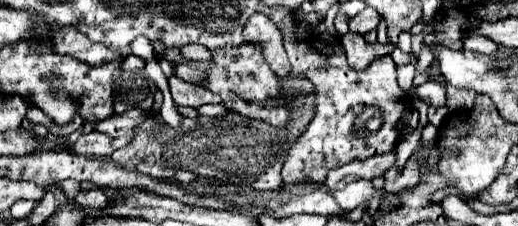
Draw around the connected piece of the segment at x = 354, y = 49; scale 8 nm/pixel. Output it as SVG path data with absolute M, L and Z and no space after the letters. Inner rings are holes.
M347 31L345 35L341 35L341 45L353 69L363 69L363 65L375 61L377 57L389 55L393 51L393 45L381 45L381 43L369 45L365 43L363 35L353 33L353 31Z

